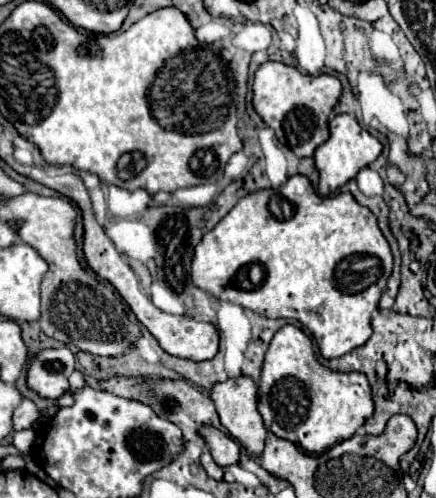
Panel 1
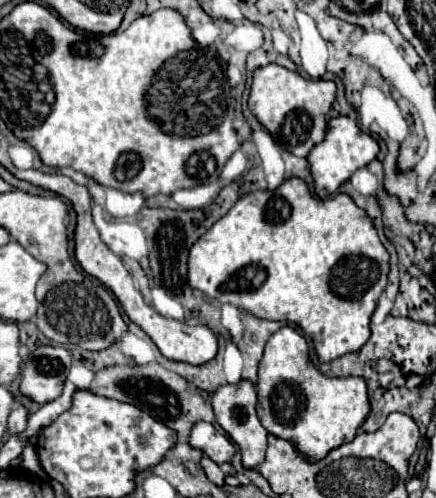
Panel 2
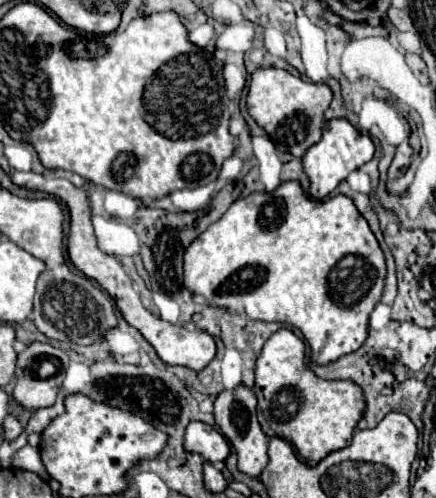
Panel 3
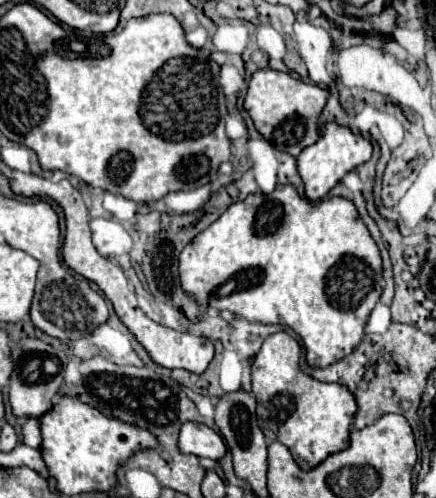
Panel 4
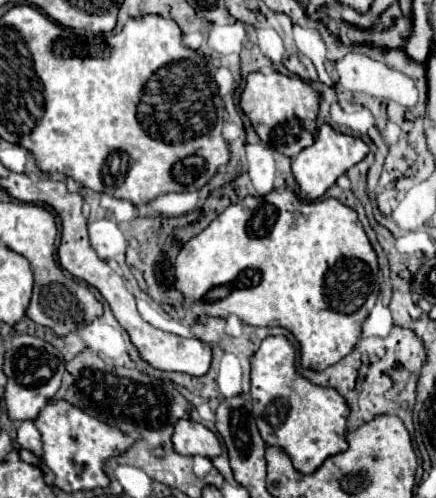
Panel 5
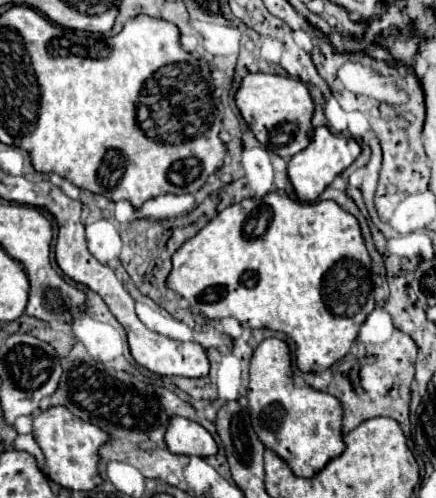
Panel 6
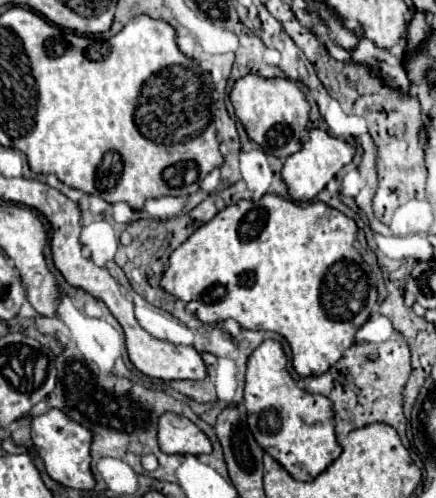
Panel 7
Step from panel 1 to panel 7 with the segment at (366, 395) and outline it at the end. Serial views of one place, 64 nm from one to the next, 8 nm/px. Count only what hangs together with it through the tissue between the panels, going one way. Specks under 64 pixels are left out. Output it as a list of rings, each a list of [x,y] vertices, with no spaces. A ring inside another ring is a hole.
[[[264,340],[248,358],[244,404],[248,426],[256,442],[264,452],[274,456],[292,478],[306,482],[324,472],[340,456],[342,446],[334,432],[336,414],[332,412],[332,400],[298,388],[286,366],[288,358],[282,344],[276,340]]]

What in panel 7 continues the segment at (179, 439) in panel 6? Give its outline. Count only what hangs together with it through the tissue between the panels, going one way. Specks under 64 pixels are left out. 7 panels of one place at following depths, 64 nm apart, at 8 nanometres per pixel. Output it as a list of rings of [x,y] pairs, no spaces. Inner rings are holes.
[[[166,412],[158,424],[158,444],[166,454],[210,454],[212,442],[184,416]]]

